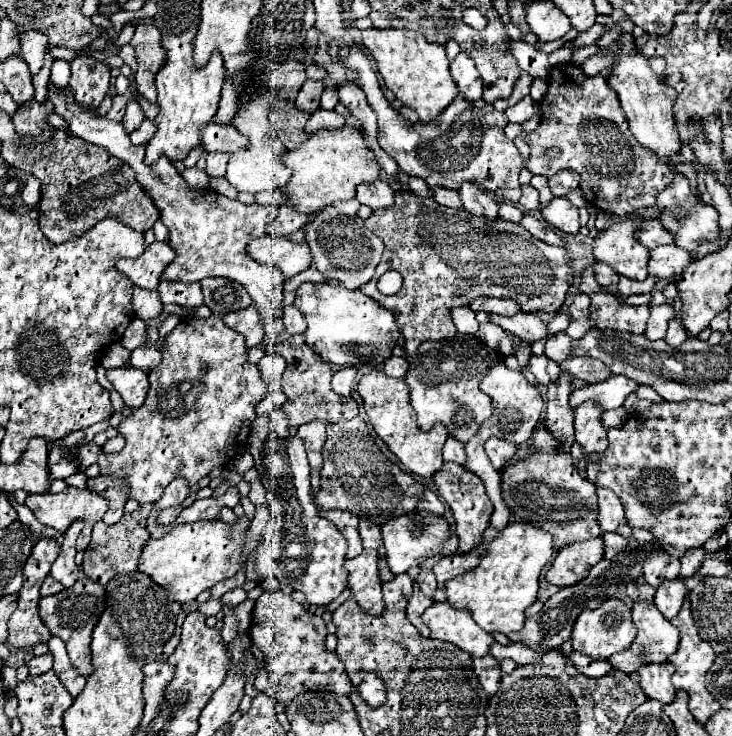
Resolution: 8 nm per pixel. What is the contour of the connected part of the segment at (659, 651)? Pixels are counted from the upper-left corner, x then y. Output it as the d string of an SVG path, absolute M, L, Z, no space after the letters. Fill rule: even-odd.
M635 602L631 610L633 610L635 626L637 626L637 636L625 652L613 654L609 658L611 668L631 674L631 672L637 672L645 664L667 664L669 656L673 656L679 648L679 630L655 606L647 606L645 602Z

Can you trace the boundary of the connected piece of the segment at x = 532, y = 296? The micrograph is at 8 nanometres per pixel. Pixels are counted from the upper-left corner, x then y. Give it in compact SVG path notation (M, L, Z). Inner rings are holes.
M397 190L395 204L391 208L373 210L373 214L365 220L365 226L383 240L385 250L379 266L375 268L375 276L365 286L361 286L361 290L367 296L379 300L379 304L385 304L385 308L401 312L401 320L397 320L397 324L401 324L401 334L405 338L403 348L407 356L413 356L417 346L425 340L453 338L457 332L453 328L451 310L457 306L469 306L475 298L511 298L521 306L523 312L545 312L553 316L565 304L567 292L575 282L571 258L567 256L565 248L549 246L523 228L511 232L509 226L519 224L509 220L469 216L465 210L439 206L431 196L421 198L411 190ZM387 270L397 270L403 276L403 288L395 296L385 296L375 286L381 274Z

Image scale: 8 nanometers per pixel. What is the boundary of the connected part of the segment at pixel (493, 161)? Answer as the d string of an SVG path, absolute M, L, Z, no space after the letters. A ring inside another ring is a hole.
M347 46L347 56L337 56L337 62L355 72L355 82L365 92L365 98L379 120L379 146L405 170L409 176L423 178L429 186L443 186L457 190L463 182L473 182L493 192L495 196L517 204L521 198L519 188L519 172L523 168L523 158L515 148L513 140L505 136L505 120L503 112L495 112L491 104L485 100L467 102L461 94L441 112L439 122L423 124L423 140L421 140L421 124L409 124L399 114L393 112L389 102L383 96L383 90L377 84L377 76L371 68L371 62L353 46Z

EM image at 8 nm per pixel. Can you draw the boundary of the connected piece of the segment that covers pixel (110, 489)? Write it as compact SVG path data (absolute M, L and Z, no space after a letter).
M97 474L93 478L87 480L87 486L93 490L93 492L99 492L103 494L105 498L109 498L109 510L105 512L103 516L103 522L105 524L115 524L121 520L123 516L123 508L129 500L127 496L127 482L125 478L121 476L115 476L115 474Z

